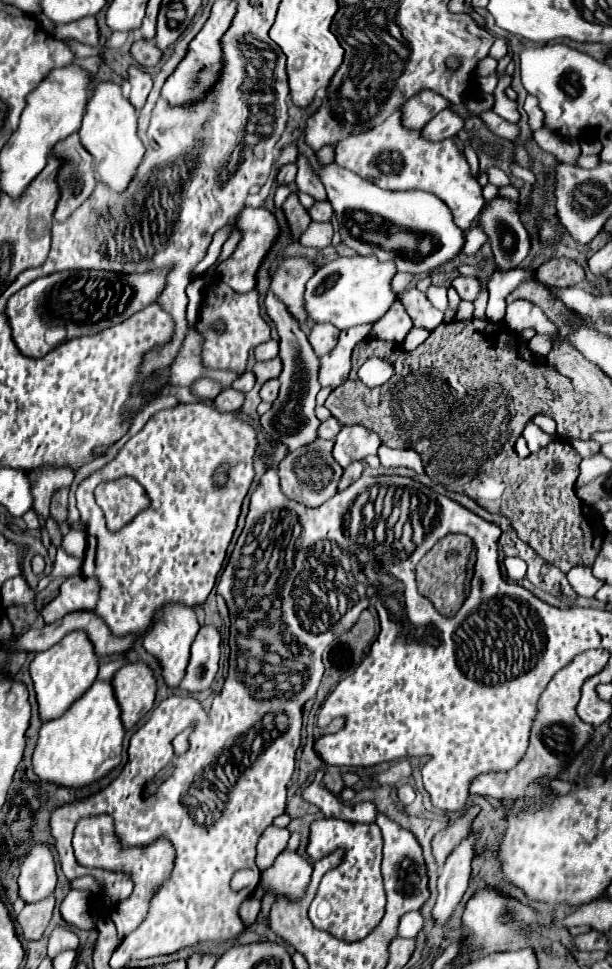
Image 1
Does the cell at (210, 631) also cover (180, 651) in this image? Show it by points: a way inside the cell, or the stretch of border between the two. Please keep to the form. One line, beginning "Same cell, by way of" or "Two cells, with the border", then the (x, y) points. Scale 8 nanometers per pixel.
Two cells, with the border (177, 689), (185, 676), (191, 656), (191, 647), (201, 627)

